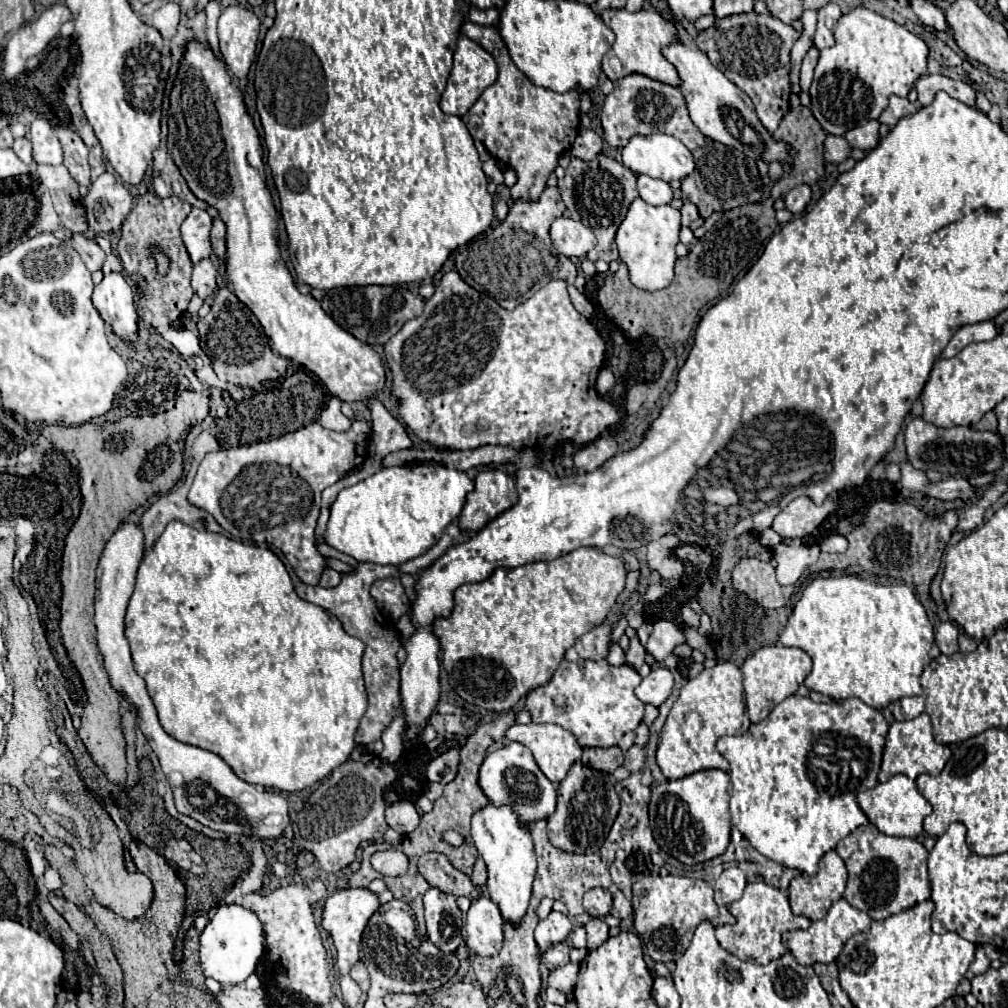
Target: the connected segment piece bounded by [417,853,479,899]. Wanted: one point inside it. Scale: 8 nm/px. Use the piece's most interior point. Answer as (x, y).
(435, 867)

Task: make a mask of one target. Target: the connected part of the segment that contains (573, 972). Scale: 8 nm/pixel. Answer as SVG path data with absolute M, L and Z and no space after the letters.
M575 963L559 967L549 973L549 977L547 977L549 987L555 987L563 993L571 993L575 987L575 981L577 981L577 973L579 973L579 965L575 965Z

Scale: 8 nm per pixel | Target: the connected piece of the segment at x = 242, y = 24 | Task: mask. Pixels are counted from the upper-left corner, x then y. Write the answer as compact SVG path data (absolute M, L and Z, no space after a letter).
M243 5L225 7L219 17L219 45L229 71L243 79L256 58L259 17Z

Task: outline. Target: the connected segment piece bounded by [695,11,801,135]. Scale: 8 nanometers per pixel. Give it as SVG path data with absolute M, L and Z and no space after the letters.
M741 13L725 19L717 19L709 29L701 31L697 37L697 47L709 57L709 61L731 81L735 83L755 105L755 113L763 127L773 135L781 119L789 113L789 71L791 71L791 47L801 37L801 31L795 31L791 25L781 23L779 19L757 13Z

